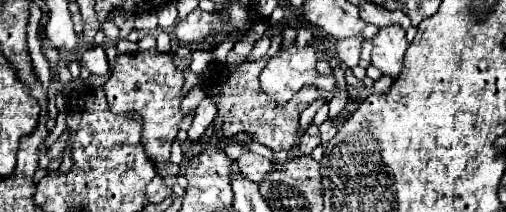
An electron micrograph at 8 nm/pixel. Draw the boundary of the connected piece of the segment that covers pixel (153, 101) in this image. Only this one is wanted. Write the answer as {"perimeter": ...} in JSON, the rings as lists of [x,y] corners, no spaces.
{"perimeter":[[[156,49],[118,55],[112,75],[104,83],[106,99],[108,99],[112,113],[122,115],[126,111],[136,111],[142,115],[144,119],[142,143],[144,143],[146,155],[154,163],[170,161],[170,145],[176,139],[178,123],[184,119],[182,87],[184,87],[184,75],[174,65],[172,53],[160,53]]]}

